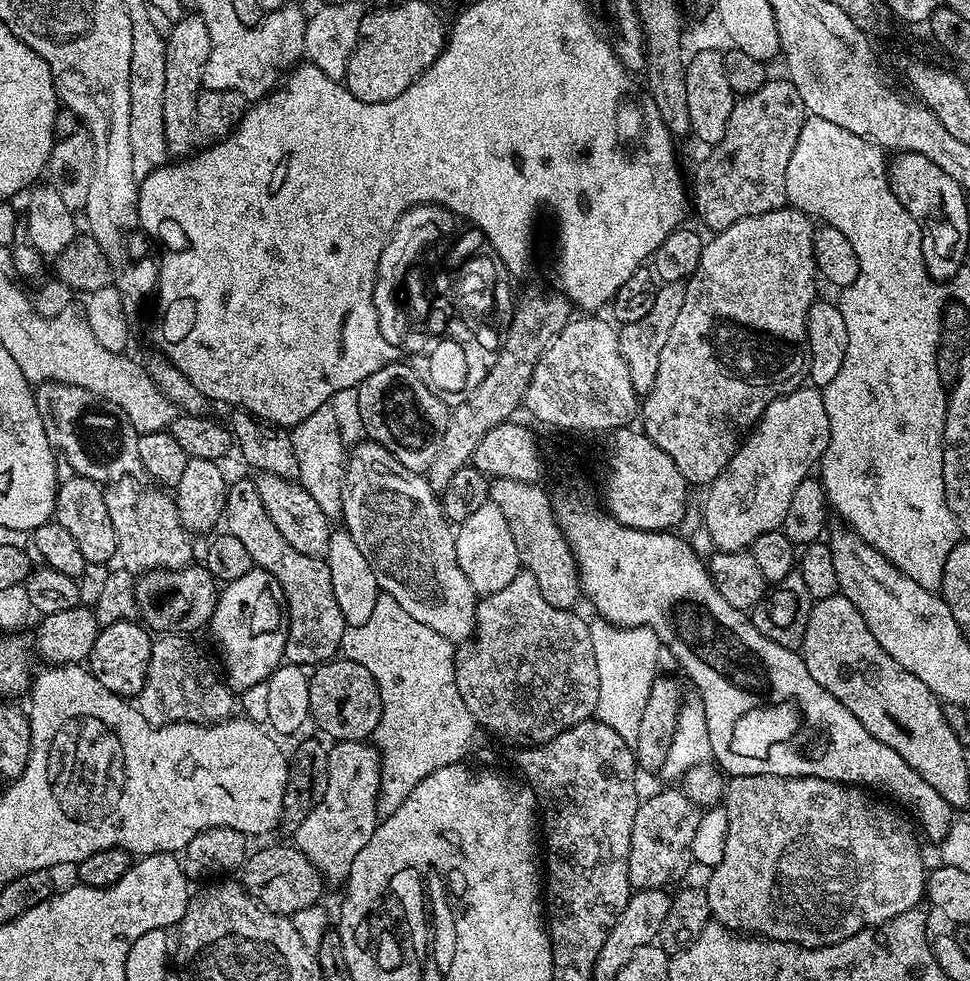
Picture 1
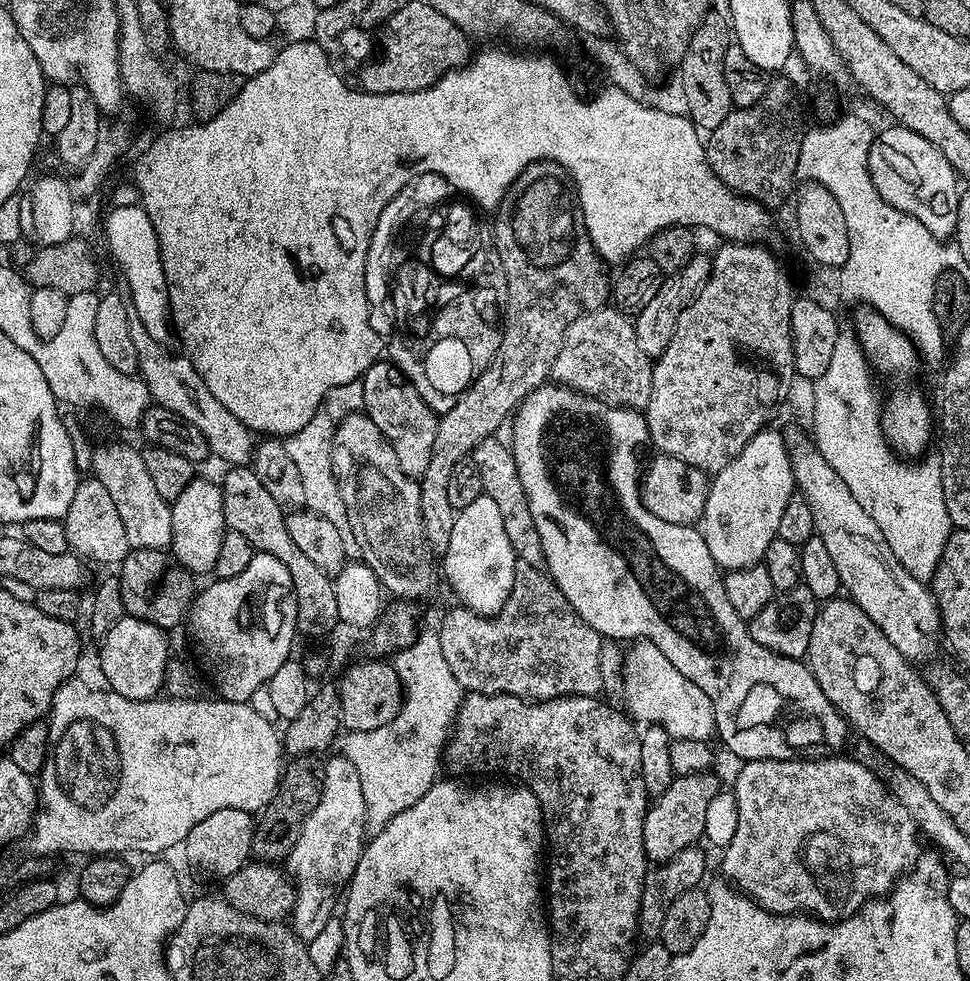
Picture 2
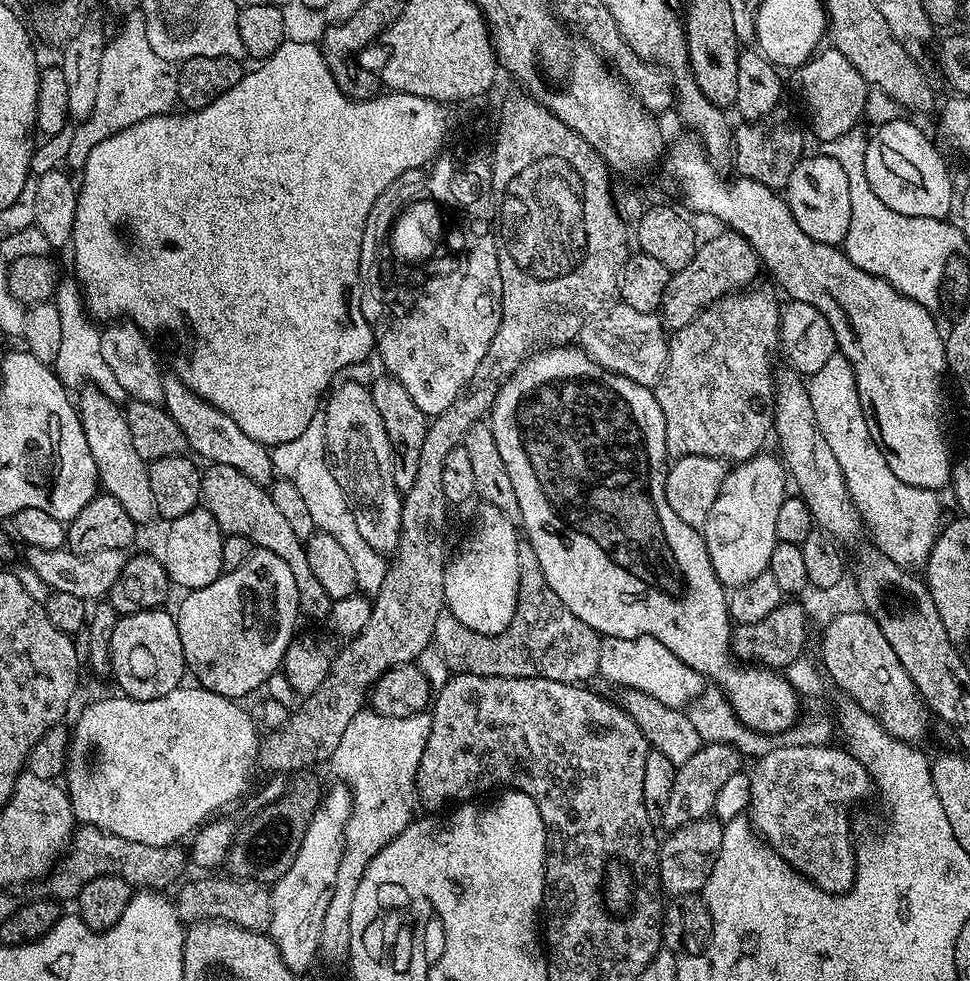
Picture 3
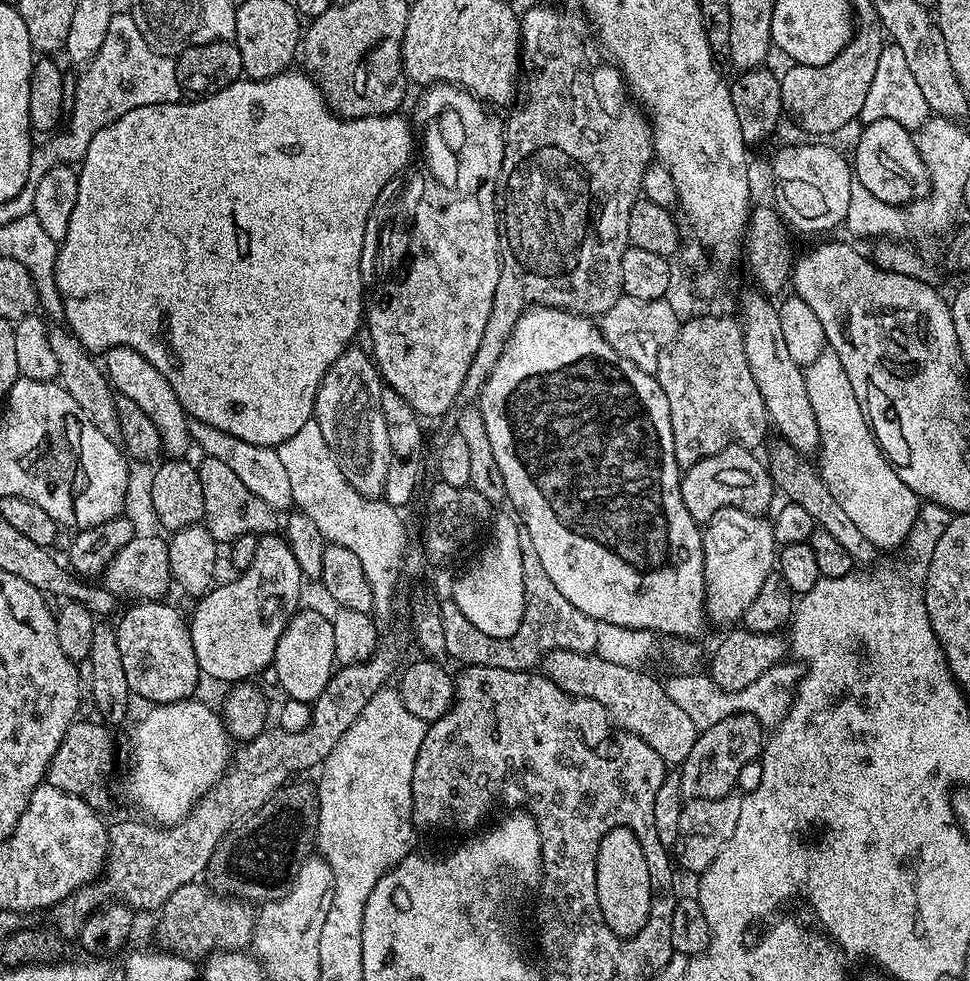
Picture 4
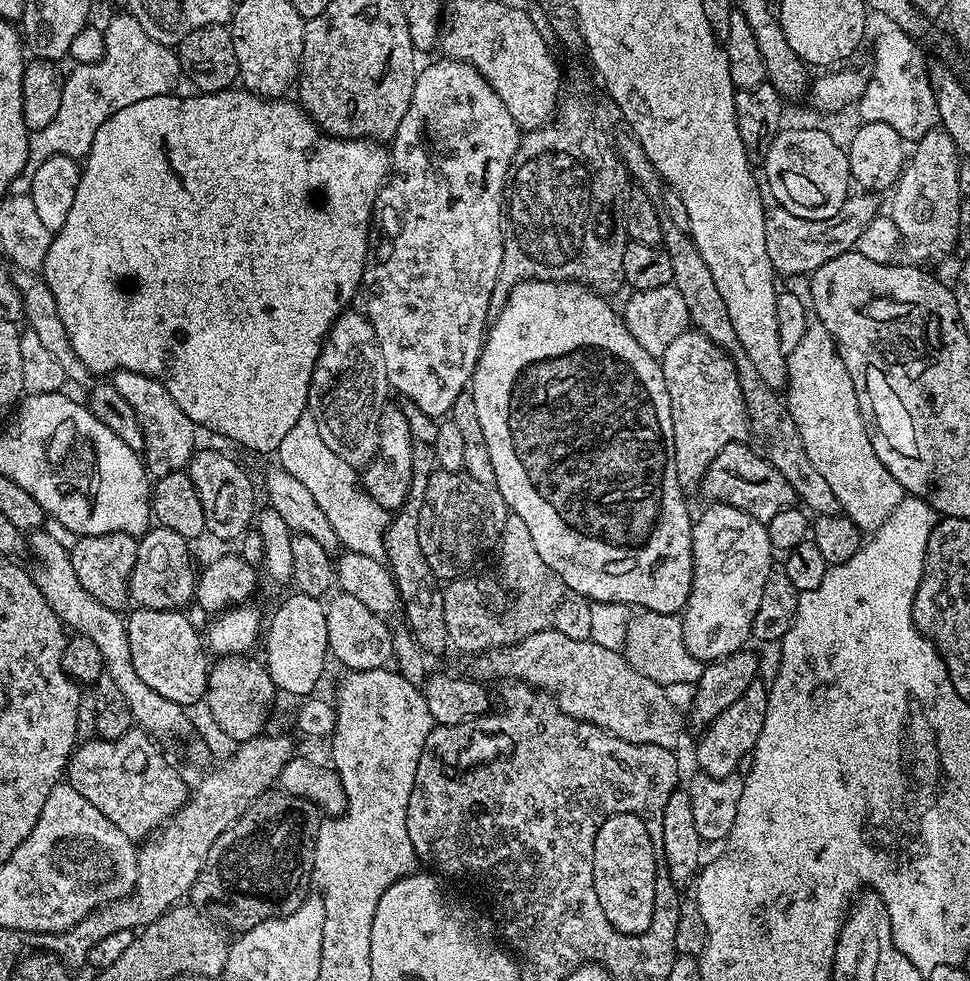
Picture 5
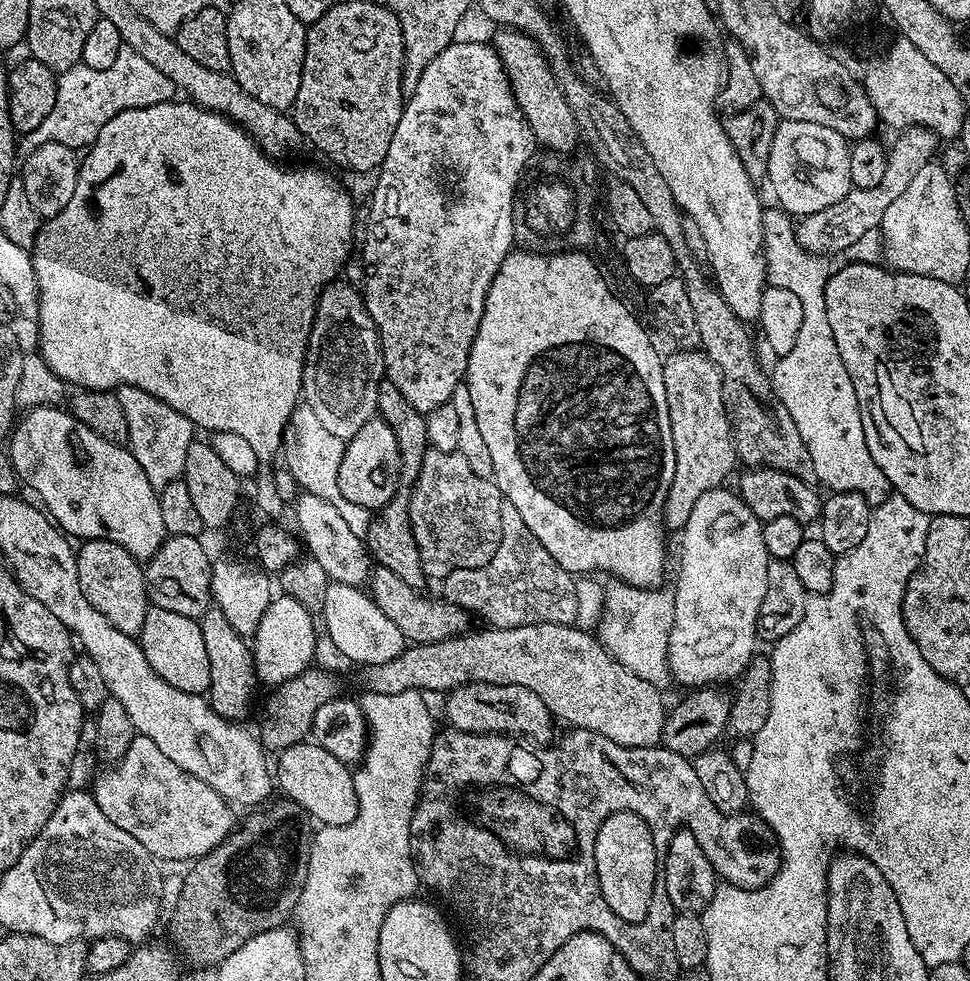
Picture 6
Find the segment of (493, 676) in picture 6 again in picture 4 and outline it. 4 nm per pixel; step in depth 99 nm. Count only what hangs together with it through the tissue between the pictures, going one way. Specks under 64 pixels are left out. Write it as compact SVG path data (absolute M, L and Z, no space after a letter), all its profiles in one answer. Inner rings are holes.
M554 650L544 657L542 672L543 675L549 676L563 692L569 692L572 697L590 698L601 704L608 711L608 717L612 719L617 728L624 728L627 732L634 733L635 736L642 738L669 765L678 766L682 764L699 736L700 731L694 726L692 719L669 698L665 692L664 684L646 674L647 671L643 669L606 662L604 658L586 652Z

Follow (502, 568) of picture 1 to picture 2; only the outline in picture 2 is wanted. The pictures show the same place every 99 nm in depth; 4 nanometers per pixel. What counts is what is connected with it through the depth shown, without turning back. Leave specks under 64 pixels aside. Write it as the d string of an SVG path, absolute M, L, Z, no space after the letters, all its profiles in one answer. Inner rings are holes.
M483 495L474 498L474 502L470 502L470 506L459 509L454 518L454 530L450 530L450 546L446 546L446 550L442 553L442 576L448 579L448 584L452 587L452 592L457 596L459 603L470 609L472 612L477 612L480 616L494 616L502 610L502 606L506 602L506 598L510 598L510 590L514 586L514 566L516 565L516 551L514 546L510 546L510 537L506 535L506 526L502 526L502 513L498 511L498 505L494 503L494 498Z

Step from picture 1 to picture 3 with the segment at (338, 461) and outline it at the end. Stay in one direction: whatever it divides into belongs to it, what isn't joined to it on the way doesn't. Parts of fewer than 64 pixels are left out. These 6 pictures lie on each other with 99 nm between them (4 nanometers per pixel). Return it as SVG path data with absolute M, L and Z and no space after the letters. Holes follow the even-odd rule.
M316 415L298 434L298 438L290 438L290 442L282 442L271 449L272 466L277 477L294 482L298 486L306 507L310 509L310 518L314 518L317 529L330 534L346 550L350 558L350 566L354 566L357 589L368 598L375 598L378 590L382 590L382 578L386 578L389 561L385 553L374 550L362 533L358 530L358 522L354 522L354 514L348 506L348 499L344 496L342 486L332 473L328 464L328 447L326 446L326 422L323 415Z

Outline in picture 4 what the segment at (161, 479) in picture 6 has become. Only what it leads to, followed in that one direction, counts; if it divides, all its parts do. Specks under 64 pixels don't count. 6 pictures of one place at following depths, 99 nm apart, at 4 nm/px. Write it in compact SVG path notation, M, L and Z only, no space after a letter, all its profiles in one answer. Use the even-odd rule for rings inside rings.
M126 346L110 348L102 356L102 367L108 377L109 384L116 392L126 394L139 406L144 413L154 422L158 429L158 438L162 438L161 453L168 458L184 458L189 455L188 447L193 447L191 436L190 417L185 412L182 402L178 402L178 394L174 394L170 382L158 374L158 369L146 362L138 350L130 350Z

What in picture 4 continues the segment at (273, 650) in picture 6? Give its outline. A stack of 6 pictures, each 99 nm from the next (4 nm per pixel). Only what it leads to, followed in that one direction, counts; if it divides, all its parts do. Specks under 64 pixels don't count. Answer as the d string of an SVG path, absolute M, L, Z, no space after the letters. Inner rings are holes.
M320 612L296 614L286 625L284 635L277 644L274 661L277 685L284 687L284 696L299 698L303 704L311 704L330 682L337 663L334 642L332 641L332 622Z

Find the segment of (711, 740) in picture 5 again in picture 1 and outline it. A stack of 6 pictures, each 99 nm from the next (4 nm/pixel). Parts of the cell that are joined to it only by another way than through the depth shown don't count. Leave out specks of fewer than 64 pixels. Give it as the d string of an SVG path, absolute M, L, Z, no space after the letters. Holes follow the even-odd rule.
M668 786L665 792L656 792L652 797L641 799L640 808L634 814L634 830L630 834L630 882L633 889L641 888L663 888L668 884L680 880L688 872L688 867L693 867L694 861L691 854L691 842L697 831L701 809L696 806L681 792L679 787Z

